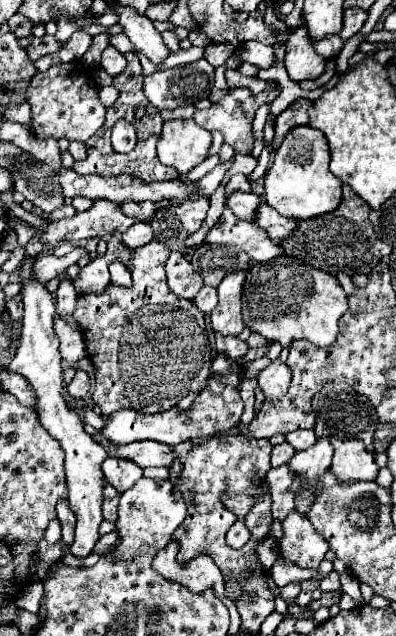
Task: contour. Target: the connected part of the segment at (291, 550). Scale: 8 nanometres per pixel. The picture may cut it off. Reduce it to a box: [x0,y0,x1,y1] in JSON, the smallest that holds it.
[279,512,329,568]

